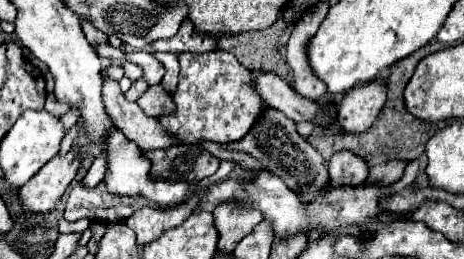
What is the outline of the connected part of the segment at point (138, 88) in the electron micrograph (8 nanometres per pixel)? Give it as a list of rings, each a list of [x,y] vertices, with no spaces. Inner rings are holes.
[[[137,80],[137,82],[133,82],[133,86],[131,86],[129,92],[125,94],[125,98],[127,98],[129,102],[137,102],[137,98],[139,98],[147,88],[149,88],[149,84],[147,84],[145,80]]]

